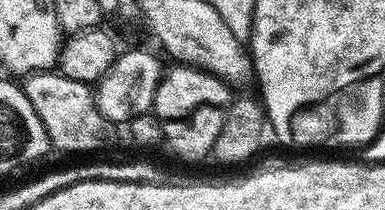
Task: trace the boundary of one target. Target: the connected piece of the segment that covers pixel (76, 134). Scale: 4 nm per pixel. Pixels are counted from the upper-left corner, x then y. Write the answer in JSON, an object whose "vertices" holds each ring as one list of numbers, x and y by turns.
{"vertices":[[35,70,27,74,20,82,24,96,28,96,28,104,40,116,44,128,50,137,50,145,55,151,67,150,70,154,82,154,85,150,98,150,106,138,108,123,98,111,96,94,87,83,72,80,61,72]]}

